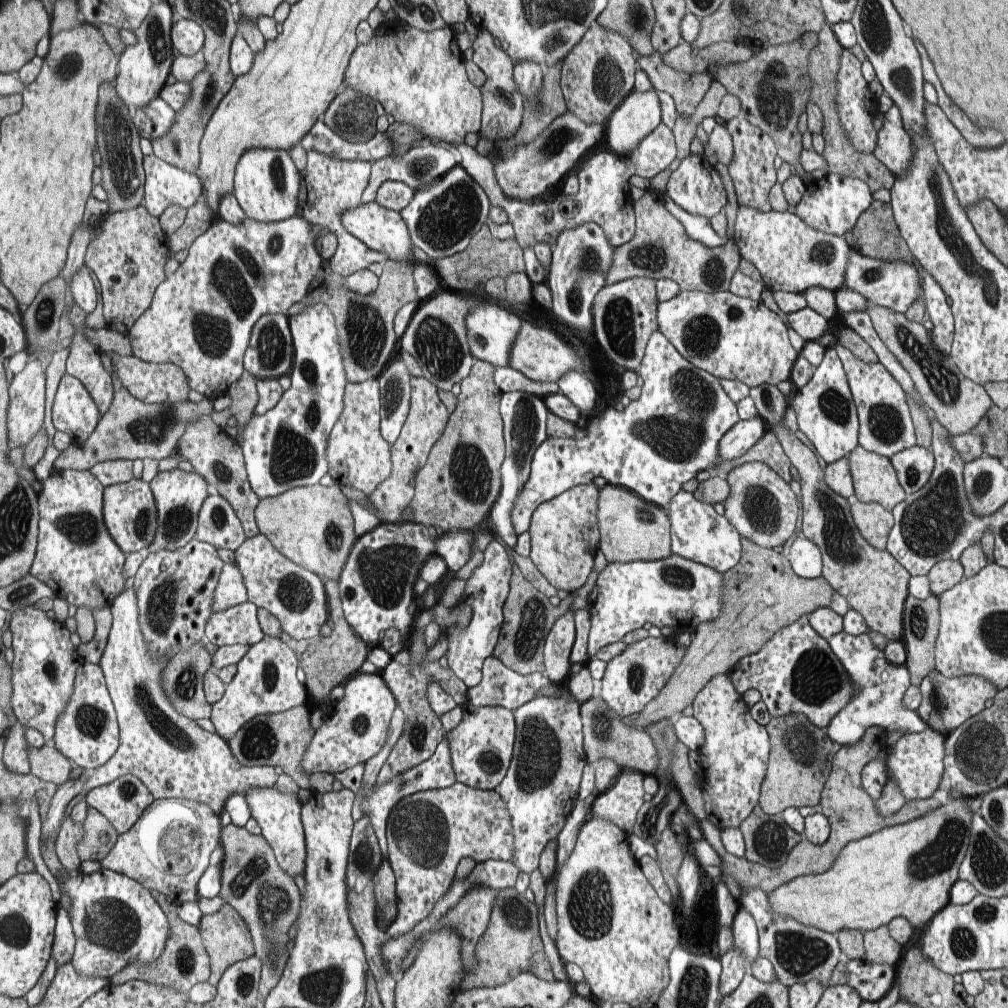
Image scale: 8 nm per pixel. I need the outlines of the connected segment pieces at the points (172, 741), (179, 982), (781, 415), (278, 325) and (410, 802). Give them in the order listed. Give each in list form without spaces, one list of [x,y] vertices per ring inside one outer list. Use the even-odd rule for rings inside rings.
[[[133,587],[118,596],[110,606],[113,623],[107,638],[106,648],[102,652],[99,665],[105,674],[106,686],[113,698],[117,710],[117,721],[121,724],[121,746],[105,765],[90,773],[90,778],[84,784],[82,794],[98,786],[106,786],[116,778],[130,773],[136,775],[153,793],[156,799],[188,799],[210,806],[212,810],[220,812],[228,798],[234,794],[245,795],[252,788],[272,788],[281,777],[279,770],[272,766],[242,766],[233,754],[232,747],[218,733],[211,733],[198,726],[194,719],[188,718],[174,710],[170,699],[162,686],[162,672],[170,654],[154,658],[148,652],[146,639],[140,630],[140,617],[137,594]]]
[[[158,890],[151,891],[151,894],[161,905],[162,910],[169,917],[170,937],[166,940],[166,947],[161,957],[152,962],[150,966],[142,964],[130,964],[118,974],[110,978],[110,984],[118,986],[130,982],[130,980],[144,980],[148,984],[158,984],[158,986],[172,986],[178,992],[189,992],[189,990],[198,983],[209,980],[212,973],[212,963],[209,961],[208,951],[205,949],[204,939],[201,937],[199,927],[192,926],[184,922],[178,916],[178,904],[170,901]]]
[[[763,384],[750,389],[757,414],[762,417],[767,429],[774,433],[792,466],[798,470],[802,493],[800,510],[800,529],[803,535],[814,542],[822,552],[822,574],[828,584],[846,598],[850,609],[856,610],[866,620],[870,631],[882,634],[888,641],[903,638],[902,626],[904,603],[908,598],[908,582],[911,574],[887,550],[876,550],[864,540],[852,518],[850,500],[832,492],[824,482],[825,469],[822,470],[816,454],[808,448],[796,434],[783,424],[790,401],[777,386]]]
[[[264,314],[254,326],[244,356],[245,372],[257,379],[289,375],[293,362],[293,338],[288,315]]]
[[[456,782],[448,788],[420,791],[402,798],[402,801],[394,806],[386,826],[387,860],[393,867],[397,880],[397,916],[388,926],[386,933],[392,938],[404,936],[413,930],[418,922],[429,918],[430,914],[433,914],[434,906],[437,906],[442,896],[450,889],[454,880],[454,870],[462,858],[468,856],[476,863],[490,859],[511,861],[514,856],[514,834],[511,823],[506,802],[495,789],[475,789]]]

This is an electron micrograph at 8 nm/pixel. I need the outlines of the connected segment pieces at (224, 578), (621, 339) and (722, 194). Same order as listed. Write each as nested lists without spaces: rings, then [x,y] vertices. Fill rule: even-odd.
[[[226,562],[219,576],[216,590],[210,593],[212,614],[222,612],[230,606],[242,604],[248,600],[245,579],[236,563]]]
[[[630,278],[608,284],[593,304],[593,334],[606,356],[628,371],[636,371],[644,357],[646,342],[658,331],[657,280],[654,278]]]
[[[690,154],[681,160],[678,168],[671,172],[666,190],[666,195],[669,198],[678,203],[682,210],[694,216],[712,219],[723,210],[727,203],[726,189],[720,174],[718,174],[715,165],[710,164],[703,154]]]

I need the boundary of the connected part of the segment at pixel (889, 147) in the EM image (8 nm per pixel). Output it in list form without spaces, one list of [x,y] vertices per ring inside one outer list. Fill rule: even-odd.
[[[894,104],[884,115],[884,124],[878,128],[874,156],[895,176],[910,168],[914,156],[912,136],[904,130],[902,116]]]

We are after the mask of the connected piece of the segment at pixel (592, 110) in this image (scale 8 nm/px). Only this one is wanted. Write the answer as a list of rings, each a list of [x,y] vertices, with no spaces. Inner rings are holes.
[[[594,22],[563,61],[561,86],[567,112],[578,116],[582,122],[604,124],[632,92],[636,70],[638,64],[632,56],[632,44],[628,39]]]

